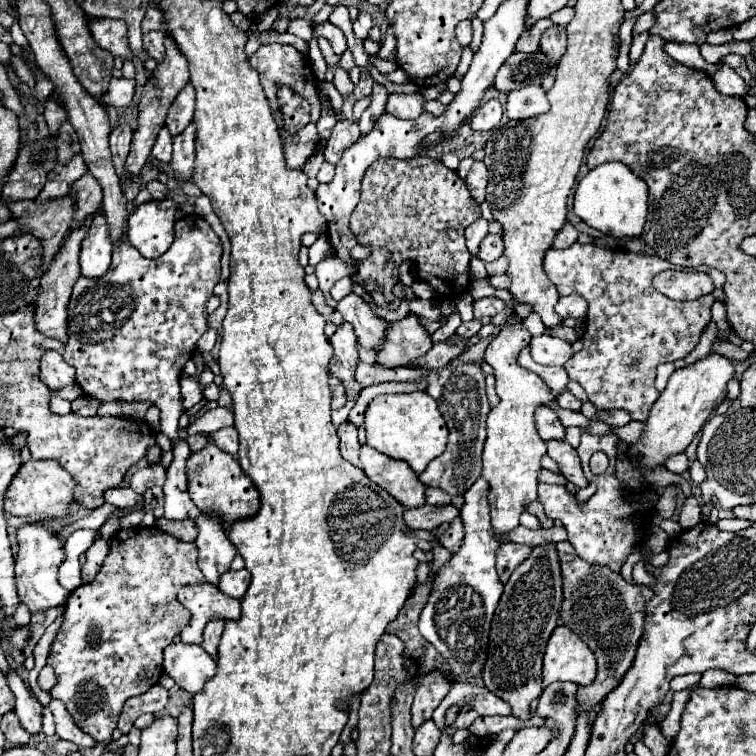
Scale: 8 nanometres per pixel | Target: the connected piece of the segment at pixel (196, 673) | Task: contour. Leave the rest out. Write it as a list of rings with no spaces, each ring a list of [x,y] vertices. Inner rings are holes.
[[[183,642],[165,648],[163,668],[189,694],[197,694],[215,676],[215,660],[201,646]]]

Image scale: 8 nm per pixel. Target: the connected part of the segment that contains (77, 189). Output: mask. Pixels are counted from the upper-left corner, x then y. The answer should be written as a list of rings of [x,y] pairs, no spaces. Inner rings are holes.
[[[87,172],[81,180],[77,180],[77,184],[73,184],[71,198],[75,200],[75,208],[77,208],[71,224],[71,230],[73,230],[73,228],[81,228],[87,216],[93,216],[97,212],[103,200],[103,190],[97,184],[97,180]]]

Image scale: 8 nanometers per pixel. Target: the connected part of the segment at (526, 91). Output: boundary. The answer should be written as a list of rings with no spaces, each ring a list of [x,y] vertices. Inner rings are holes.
[[[525,86],[513,90],[507,96],[507,116],[509,120],[527,120],[549,112],[549,100],[543,86]]]

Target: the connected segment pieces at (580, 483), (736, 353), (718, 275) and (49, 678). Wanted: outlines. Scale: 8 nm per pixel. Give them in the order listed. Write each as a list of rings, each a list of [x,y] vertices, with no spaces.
[[[561,440],[561,442],[549,442],[547,446],[549,446],[547,454],[559,464],[561,474],[569,482],[573,482],[577,488],[585,488],[589,482],[587,482],[587,478],[583,474],[581,460],[579,460],[575,448],[569,442],[565,442],[565,440]]]
[[[715,340],[715,344],[713,344],[713,352],[723,354],[725,358],[729,358],[729,360],[737,360],[737,362],[747,360],[747,358],[751,356],[749,352],[743,352],[739,346],[733,346],[731,342],[719,342],[719,340]]]
[[[706,265],[697,266],[695,270],[705,270],[705,272],[707,272],[707,274],[712,278],[715,288],[723,288],[726,278],[719,270]]]
[[[45,666],[45,668],[41,670],[41,674],[39,674],[39,686],[41,686],[43,690],[51,690],[51,688],[55,686],[55,672],[53,672],[51,666]]]

